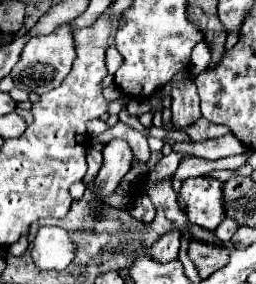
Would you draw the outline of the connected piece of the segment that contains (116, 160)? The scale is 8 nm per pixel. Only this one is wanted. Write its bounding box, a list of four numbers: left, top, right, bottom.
[96,139,132,195]

